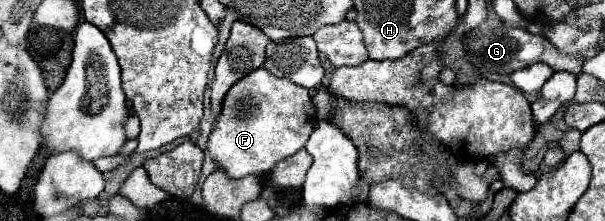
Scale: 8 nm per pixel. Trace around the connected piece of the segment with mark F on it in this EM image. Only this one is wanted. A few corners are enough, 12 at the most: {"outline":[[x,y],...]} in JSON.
{"outline":[[259,67],[227,91],[207,151],[231,179],[305,147],[309,89]]}

